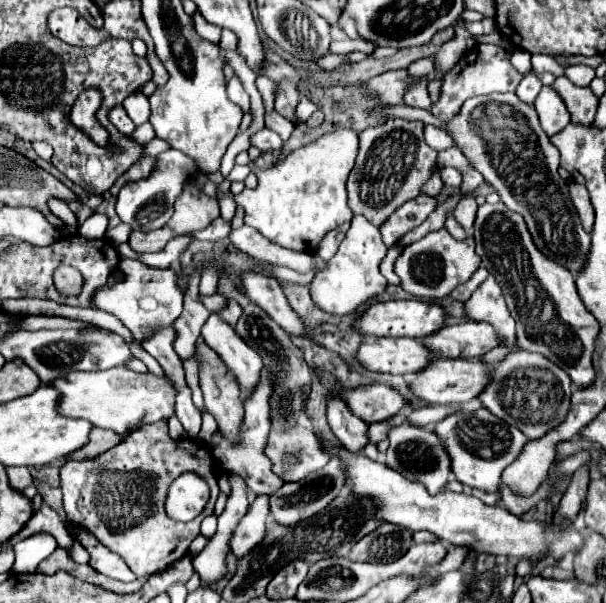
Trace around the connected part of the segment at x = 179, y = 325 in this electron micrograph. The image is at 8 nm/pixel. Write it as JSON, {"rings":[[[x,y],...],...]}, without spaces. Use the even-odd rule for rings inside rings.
{"rings":[[[194,273],[188,279],[188,291],[184,295],[184,311],[182,315],[172,323],[174,331],[176,331],[176,339],[174,339],[174,349],[178,353],[178,357],[182,361],[190,359],[196,351],[196,341],[200,337],[200,329],[206,323],[206,319],[210,317],[208,309],[202,305],[200,295],[198,295],[198,283],[200,283],[200,275]]]}

